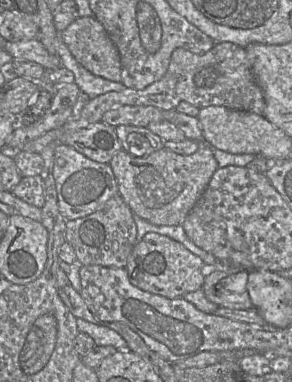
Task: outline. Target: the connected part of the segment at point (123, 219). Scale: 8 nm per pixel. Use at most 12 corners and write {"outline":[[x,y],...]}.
{"outline":[[120,194],[66,222],[82,265],[125,267],[137,242]]}

